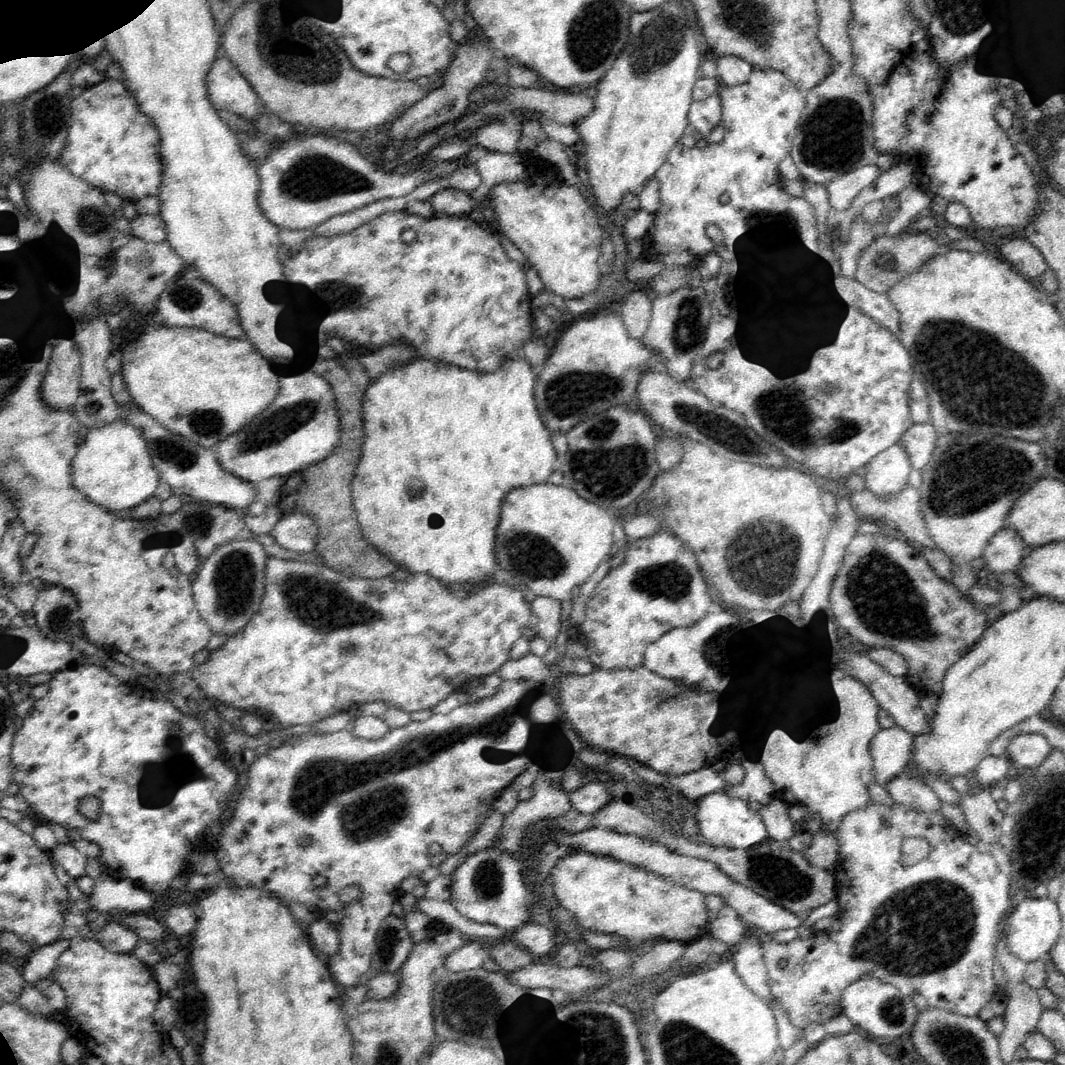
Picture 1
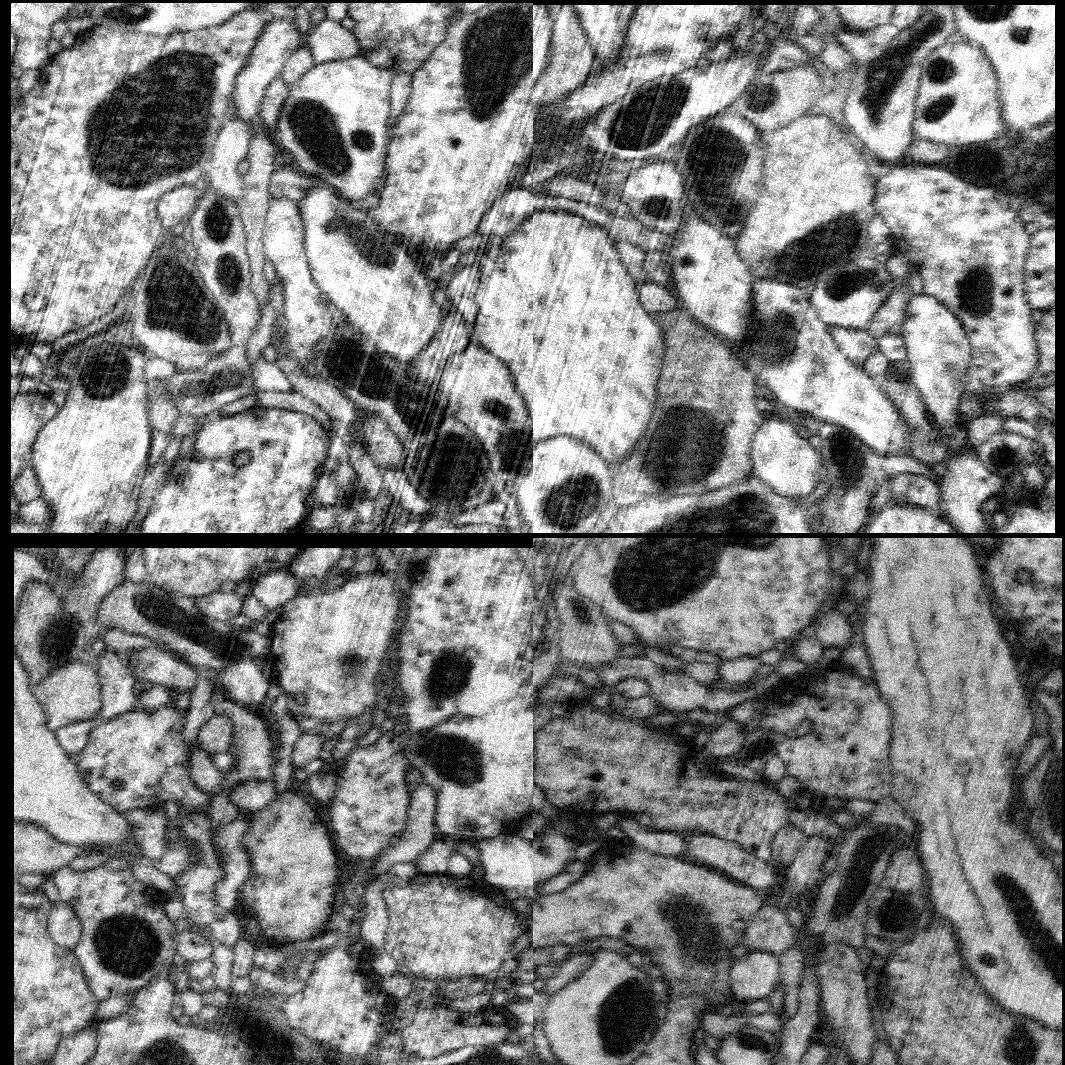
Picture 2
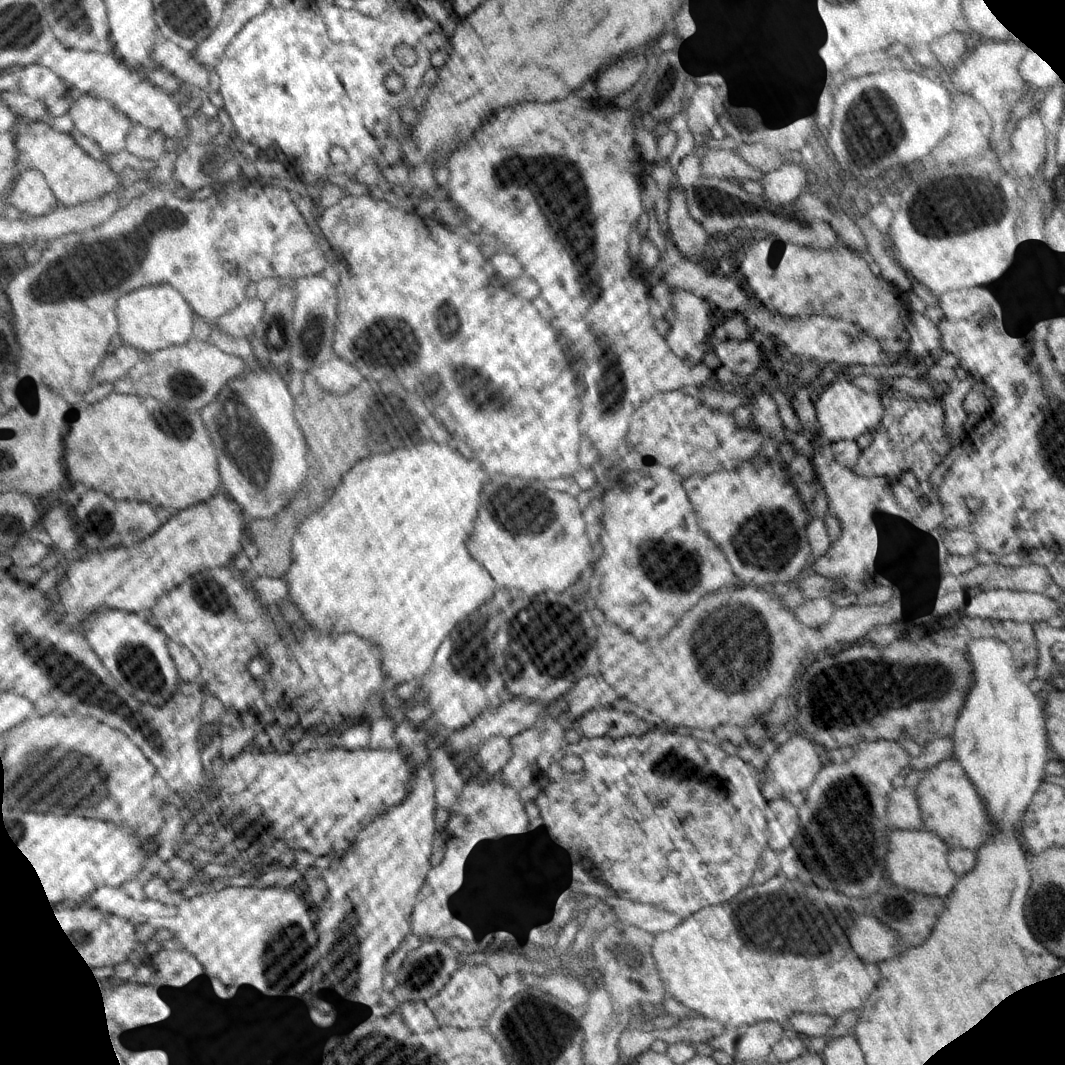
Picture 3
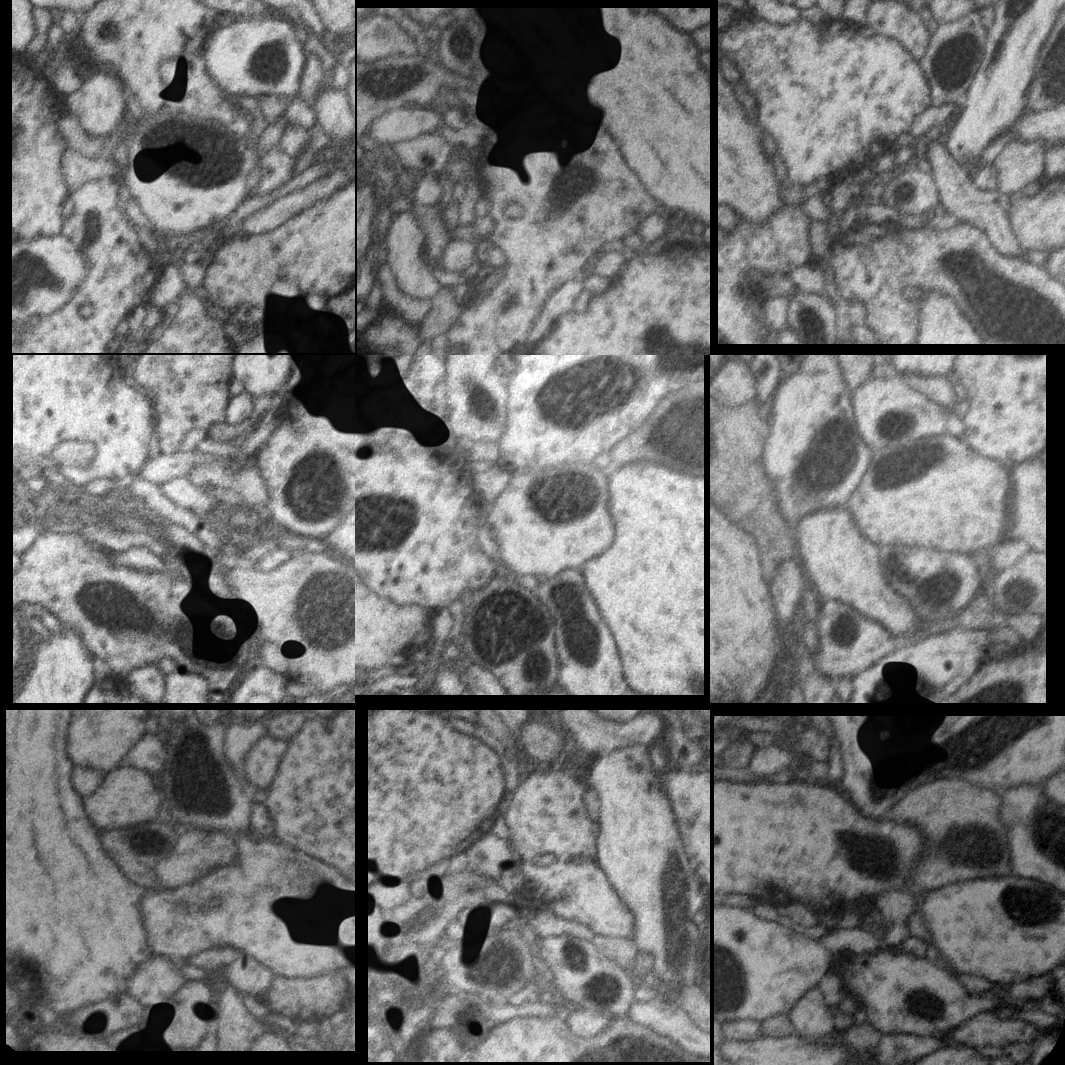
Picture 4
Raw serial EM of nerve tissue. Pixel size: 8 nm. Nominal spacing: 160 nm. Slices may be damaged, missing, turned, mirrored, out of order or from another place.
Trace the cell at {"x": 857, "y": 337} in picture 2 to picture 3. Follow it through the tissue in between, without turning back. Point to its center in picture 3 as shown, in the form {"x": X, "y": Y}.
{"x": 242, "y": 321}

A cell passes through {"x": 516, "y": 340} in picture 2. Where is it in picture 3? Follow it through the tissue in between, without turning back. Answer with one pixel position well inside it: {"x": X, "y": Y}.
{"x": 386, "y": 557}

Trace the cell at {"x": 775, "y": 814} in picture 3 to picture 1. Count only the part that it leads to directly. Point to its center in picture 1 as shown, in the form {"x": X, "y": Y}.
{"x": 920, "y": 441}

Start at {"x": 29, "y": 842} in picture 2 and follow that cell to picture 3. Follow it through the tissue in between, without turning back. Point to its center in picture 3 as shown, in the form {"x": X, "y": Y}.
{"x": 1064, "y": 910}

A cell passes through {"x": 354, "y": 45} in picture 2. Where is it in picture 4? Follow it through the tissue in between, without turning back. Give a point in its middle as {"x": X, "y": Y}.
{"x": 810, "y": 1017}

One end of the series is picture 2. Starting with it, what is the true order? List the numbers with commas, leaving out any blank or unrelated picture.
2, 4, 3, 1

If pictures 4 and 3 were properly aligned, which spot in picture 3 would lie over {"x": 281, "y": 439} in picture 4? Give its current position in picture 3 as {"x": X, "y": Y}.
{"x": 805, "y": 484}

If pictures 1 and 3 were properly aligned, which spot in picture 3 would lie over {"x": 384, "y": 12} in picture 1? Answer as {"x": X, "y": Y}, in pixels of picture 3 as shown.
{"x": 105, "y": 864}

